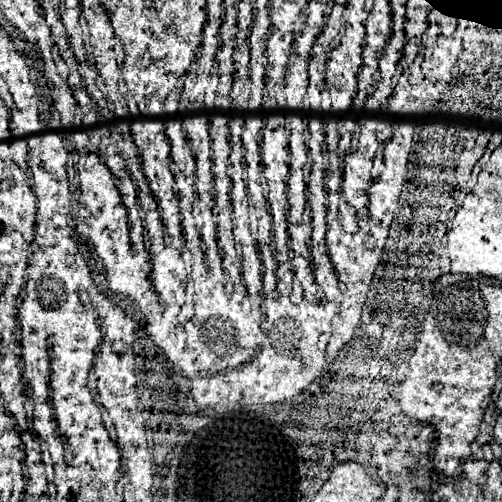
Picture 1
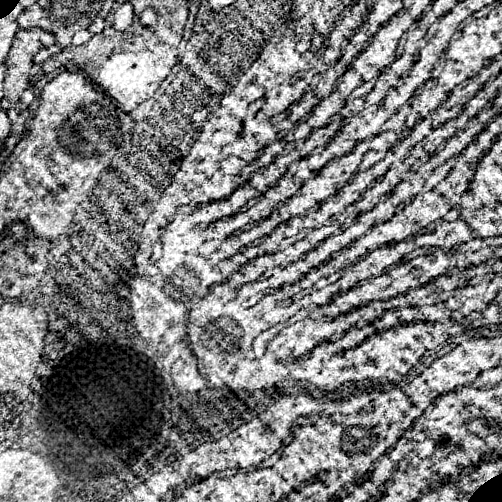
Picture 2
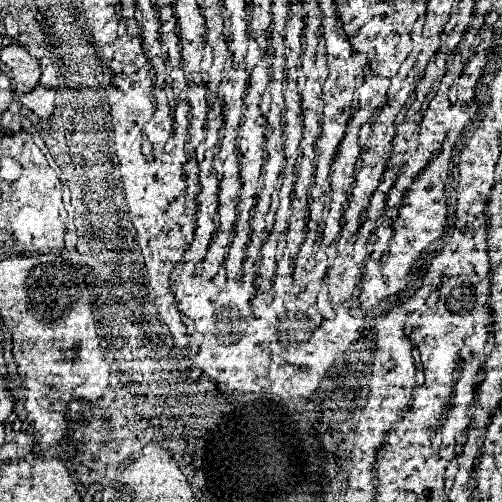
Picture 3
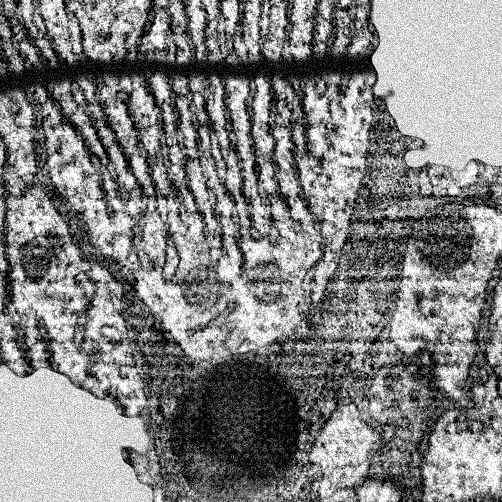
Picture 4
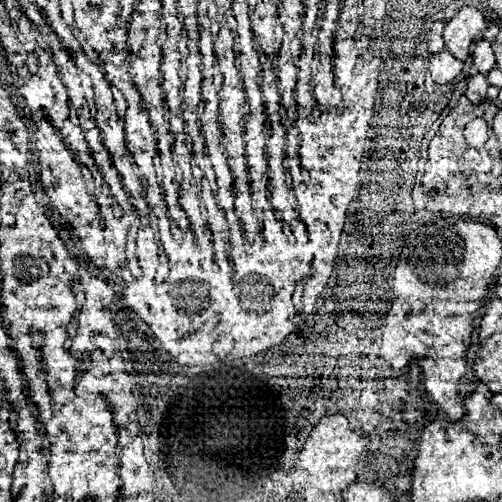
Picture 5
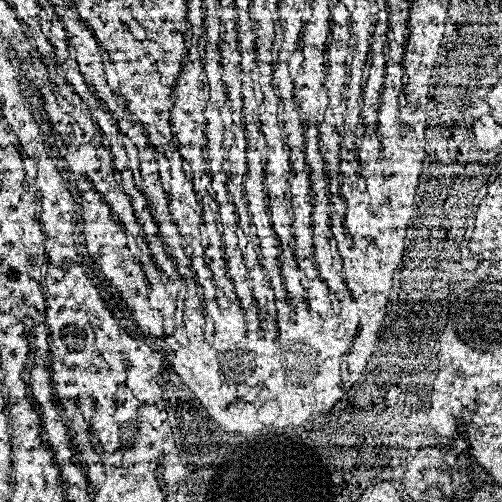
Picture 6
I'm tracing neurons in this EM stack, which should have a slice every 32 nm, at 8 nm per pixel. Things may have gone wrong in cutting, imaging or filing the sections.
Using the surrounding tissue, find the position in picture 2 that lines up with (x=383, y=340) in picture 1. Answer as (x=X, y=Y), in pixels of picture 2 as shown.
(x=119, y=208)

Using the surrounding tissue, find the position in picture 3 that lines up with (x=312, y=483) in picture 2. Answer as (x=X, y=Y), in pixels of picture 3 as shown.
(x=463, y=363)

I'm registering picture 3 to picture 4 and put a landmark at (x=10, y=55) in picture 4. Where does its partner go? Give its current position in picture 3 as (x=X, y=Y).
(x=482, y=53)

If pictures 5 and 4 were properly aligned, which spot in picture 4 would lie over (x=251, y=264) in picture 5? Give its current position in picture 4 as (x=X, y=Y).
(x=260, y=253)

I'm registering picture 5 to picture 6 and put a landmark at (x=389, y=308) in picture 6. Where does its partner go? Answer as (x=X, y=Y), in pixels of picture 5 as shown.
(x=343, y=242)

